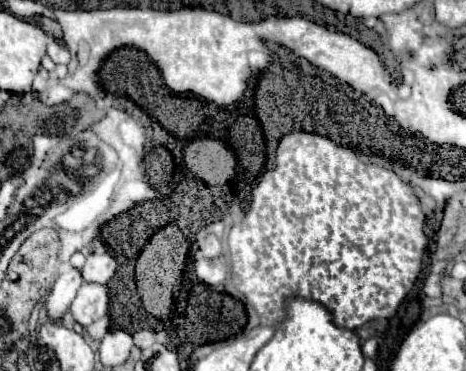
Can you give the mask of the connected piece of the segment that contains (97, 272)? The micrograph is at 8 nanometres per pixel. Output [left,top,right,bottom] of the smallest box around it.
[82,251,118,283]

